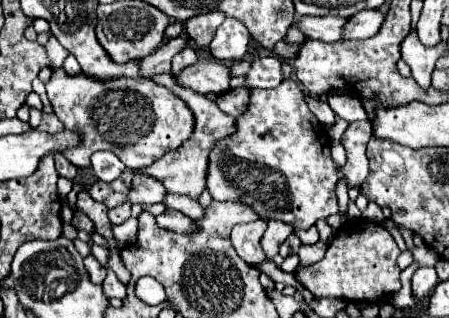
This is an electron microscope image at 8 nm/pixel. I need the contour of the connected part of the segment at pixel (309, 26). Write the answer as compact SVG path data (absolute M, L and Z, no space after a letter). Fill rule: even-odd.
M300 17L294 25L304 33L304 37L334 43L340 41L340 31L344 23L346 19L342 17Z

